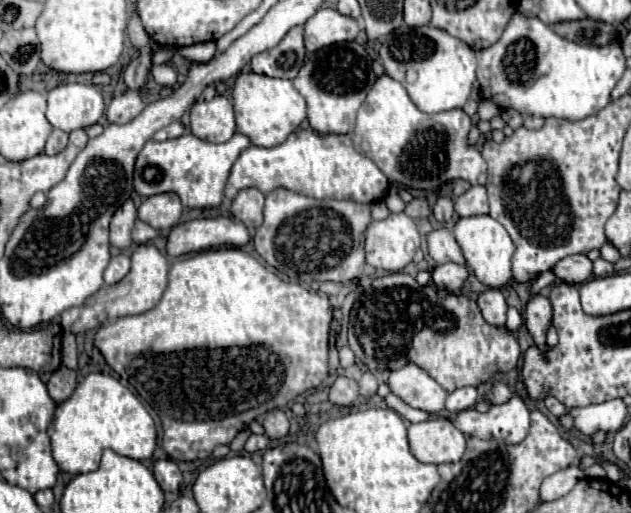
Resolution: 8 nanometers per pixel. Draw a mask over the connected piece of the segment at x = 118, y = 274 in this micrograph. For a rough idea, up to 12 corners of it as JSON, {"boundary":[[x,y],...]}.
{"boundary":[[118,254],[104,270],[106,284],[120,282],[130,272],[130,256]]}

